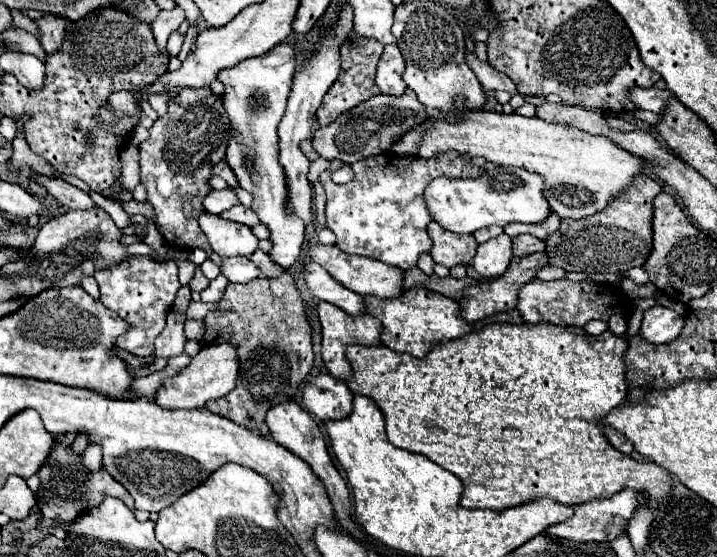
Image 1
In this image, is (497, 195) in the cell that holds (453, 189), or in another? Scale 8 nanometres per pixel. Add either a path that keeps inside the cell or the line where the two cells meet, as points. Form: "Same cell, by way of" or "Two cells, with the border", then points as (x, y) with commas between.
Same cell, by way of (466, 211)

